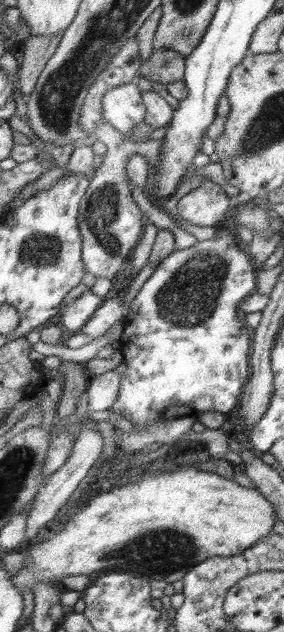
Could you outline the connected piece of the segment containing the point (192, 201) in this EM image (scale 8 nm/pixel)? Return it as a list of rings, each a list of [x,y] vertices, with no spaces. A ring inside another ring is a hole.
[[[206,179],[198,188],[183,196],[174,209],[193,225],[218,227],[233,202],[221,185]]]

